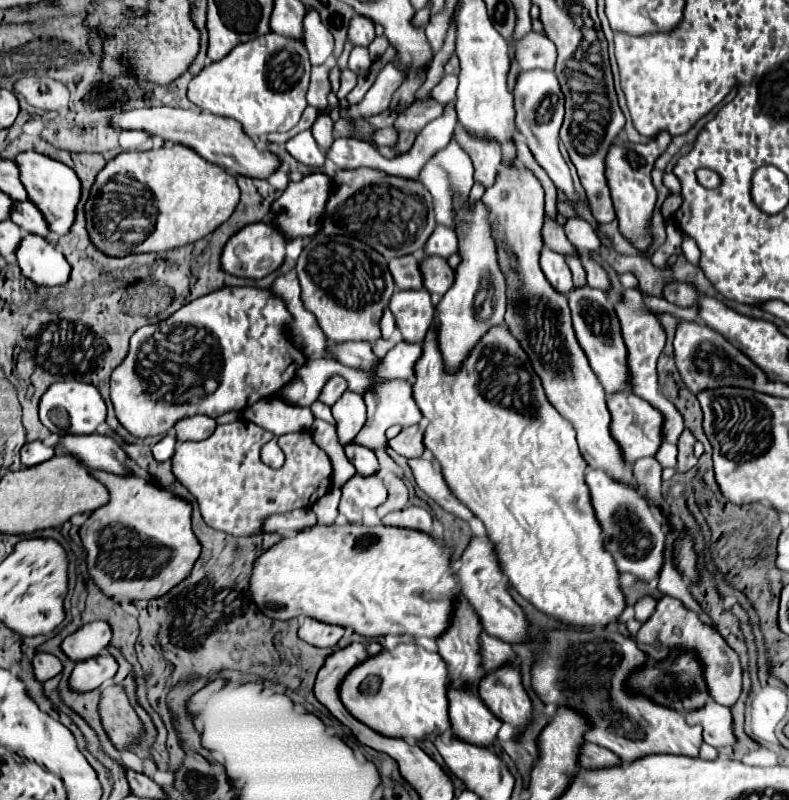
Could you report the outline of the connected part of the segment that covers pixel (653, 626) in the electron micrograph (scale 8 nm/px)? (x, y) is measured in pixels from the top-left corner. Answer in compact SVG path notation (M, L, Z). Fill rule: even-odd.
M663 595L657 601L655 613L643 623L643 627L637 633L637 645L653 659L661 661L673 651L673 647L685 647L685 649L697 649L701 657L705 657L705 675L709 681L709 691L713 693L713 701L733 707L735 701L741 695L741 683L743 683L743 665L739 655L727 645L727 641L707 625L699 621L699 617L685 609L683 603L671 595Z

